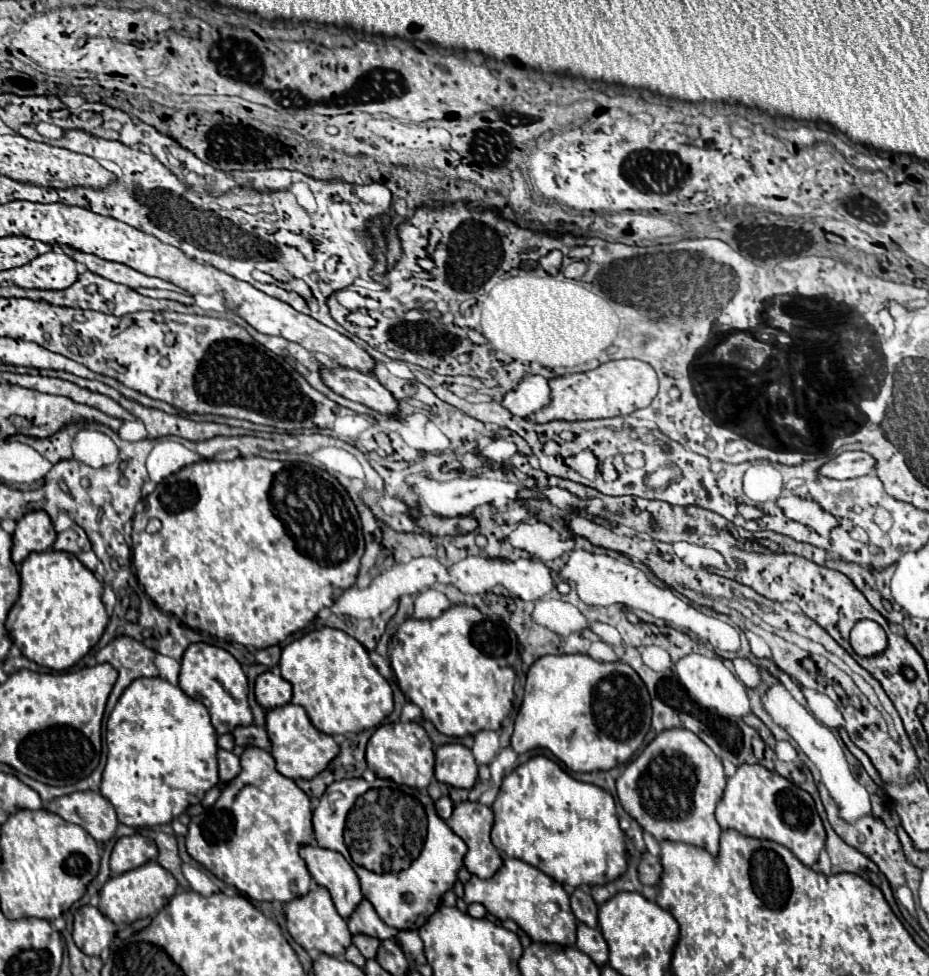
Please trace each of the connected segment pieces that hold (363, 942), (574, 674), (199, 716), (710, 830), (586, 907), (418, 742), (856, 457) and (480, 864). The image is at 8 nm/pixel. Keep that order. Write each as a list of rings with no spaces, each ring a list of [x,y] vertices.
[[[352,935],[352,943],[358,947],[358,951],[366,957],[366,959],[374,959],[376,957],[376,949],[380,947],[380,941],[374,939],[374,937],[368,937],[368,935]]]
[[[584,653],[544,655],[530,665],[526,677],[524,701],[510,737],[516,753],[544,747],[568,769],[592,773],[626,763],[642,745],[652,707],[644,681],[630,665],[602,663]]]
[[[140,677],[136,681],[132,681],[132,685],[128,685],[128,689],[124,689],[124,693],[120,695],[114,711],[110,713],[108,717],[108,725],[106,725],[106,743],[108,743],[108,761],[106,761],[106,767],[104,767],[104,773],[102,773],[102,785],[100,785],[100,793],[104,797],[108,797],[108,801],[114,805],[116,813],[118,813],[118,821],[124,823],[124,825],[130,825],[130,827],[154,827],[154,825],[164,825],[164,823],[170,823],[172,819],[176,819],[178,815],[182,815],[190,805],[196,805],[204,799],[206,791],[210,791],[216,783],[218,783],[218,761],[216,761],[216,751],[218,751],[218,735],[216,735],[216,729],[212,727],[210,723],[210,715],[208,715],[208,709],[188,697],[180,687],[160,679],[160,677],[152,677],[152,679],[146,679],[146,677]]]
[[[680,727],[658,733],[616,779],[622,809],[632,815],[644,831],[654,835],[656,841],[668,839],[700,845],[712,855],[718,853],[722,833],[714,809],[720,793],[724,793],[724,785],[726,775],[722,761],[698,735]]]
[[[574,889],[570,893],[570,905],[572,905],[572,911],[576,915],[578,921],[590,925],[590,927],[596,927],[598,921],[596,921],[596,913],[598,913],[598,905],[594,903],[594,899],[584,893],[582,889]]]
[[[384,723],[380,725],[366,745],[366,763],[380,779],[392,779],[398,785],[424,789],[434,779],[434,745],[422,725],[410,723]]]
[[[844,451],[834,457],[830,463],[822,465],[820,473],[834,479],[854,479],[868,473],[874,473],[876,459],[864,451]]]
[[[472,801],[454,805],[452,817],[446,821],[468,847],[464,855],[464,867],[480,879],[490,879],[502,865],[502,859],[490,841],[492,821],[492,809]]]

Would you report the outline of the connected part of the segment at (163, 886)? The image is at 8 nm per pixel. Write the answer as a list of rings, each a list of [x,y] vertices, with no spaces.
[[[148,861],[142,867],[136,867],[122,875],[110,877],[100,891],[98,909],[108,919],[112,919],[116,925],[128,925],[136,919],[156,915],[156,909],[162,909],[168,903],[168,897],[172,897],[172,893],[176,893],[176,887],[178,887],[176,879],[160,863]]]

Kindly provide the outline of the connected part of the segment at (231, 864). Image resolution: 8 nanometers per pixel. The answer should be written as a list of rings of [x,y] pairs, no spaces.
[[[246,747],[240,755],[242,771],[220,793],[218,801],[204,813],[190,819],[186,849],[224,883],[236,887],[242,895],[256,901],[290,901],[310,891],[310,873],[300,857],[300,845],[312,841],[312,807],[308,795],[288,777],[276,771],[276,763],[266,749]]]

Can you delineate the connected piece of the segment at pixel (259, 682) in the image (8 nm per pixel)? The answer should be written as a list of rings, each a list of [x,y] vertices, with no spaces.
[[[264,671],[256,679],[254,695],[256,695],[256,701],[268,711],[268,709],[286,705],[292,699],[292,685],[280,675],[272,671]]]

